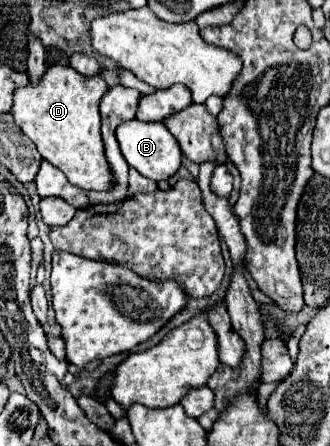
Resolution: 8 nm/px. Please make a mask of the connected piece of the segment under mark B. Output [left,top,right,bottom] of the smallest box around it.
[116,120,180,180]

